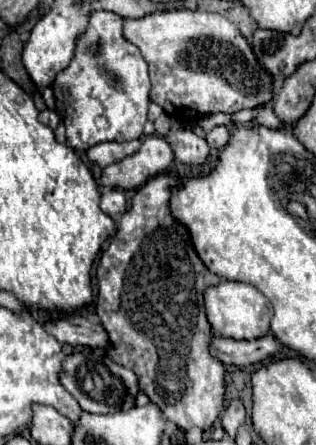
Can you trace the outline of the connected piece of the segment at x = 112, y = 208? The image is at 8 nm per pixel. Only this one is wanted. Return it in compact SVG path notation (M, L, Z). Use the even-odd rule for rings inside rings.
M110 189L106 193L102 193L100 197L100 209L110 215L110 217L116 217L116 215L122 215L126 211L126 197L120 189Z

